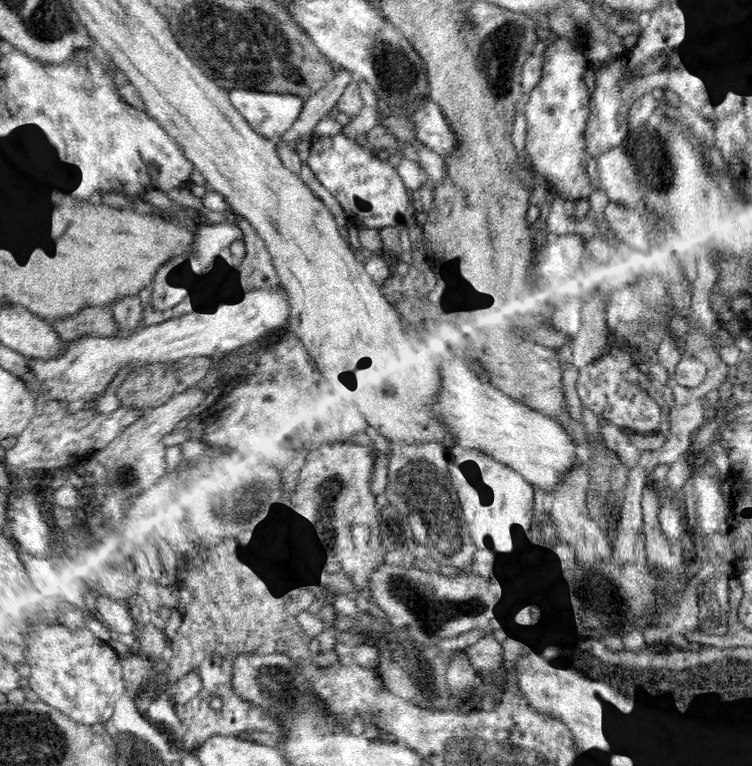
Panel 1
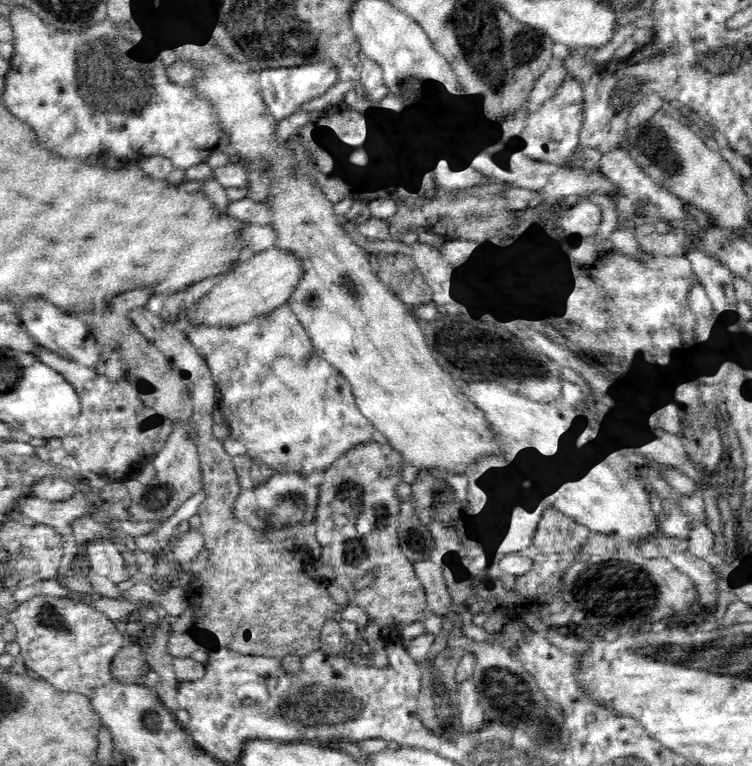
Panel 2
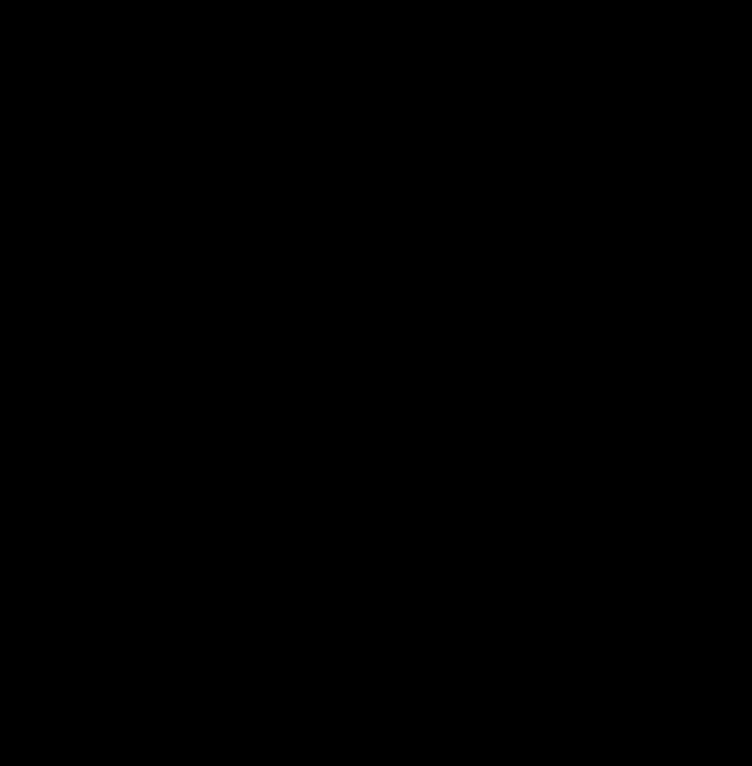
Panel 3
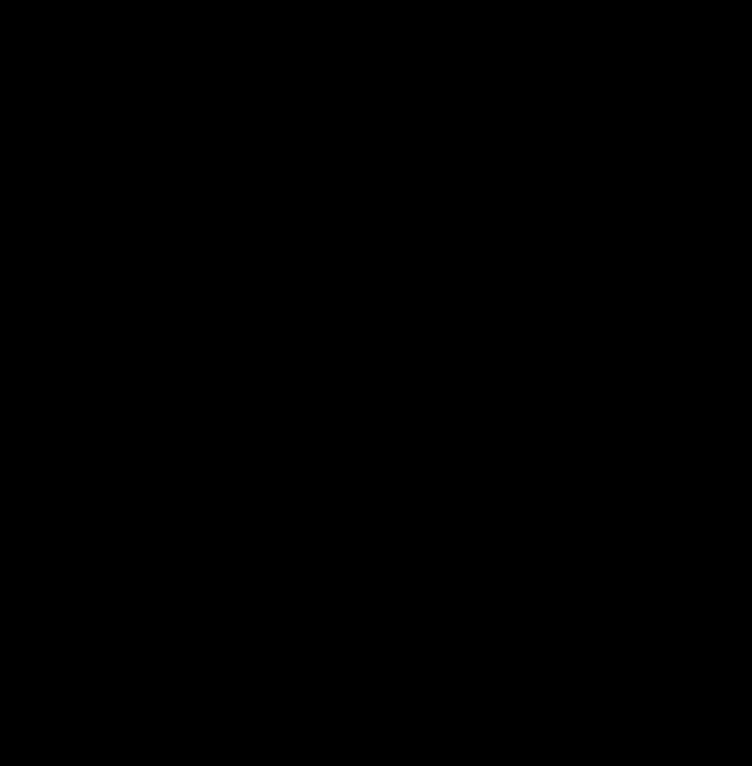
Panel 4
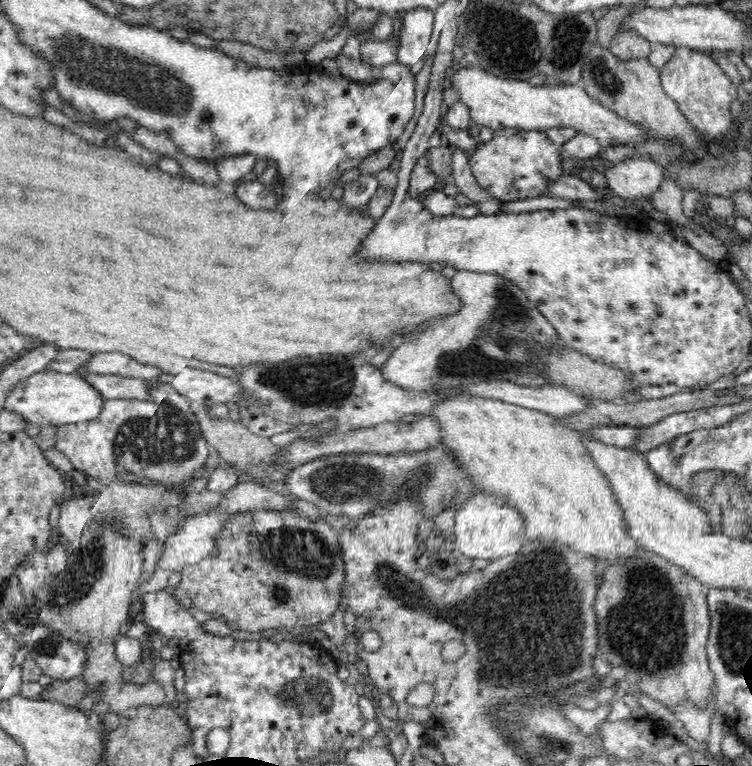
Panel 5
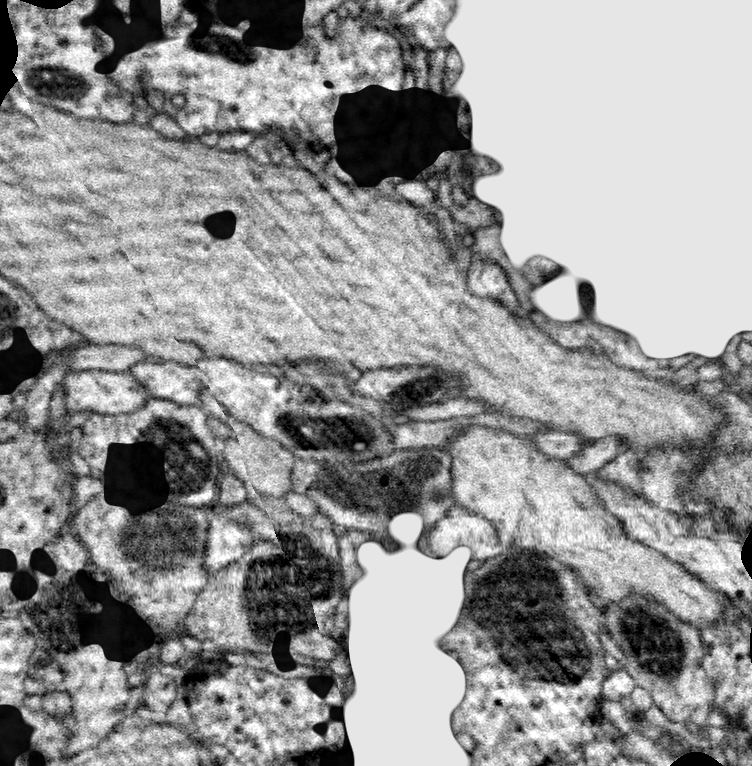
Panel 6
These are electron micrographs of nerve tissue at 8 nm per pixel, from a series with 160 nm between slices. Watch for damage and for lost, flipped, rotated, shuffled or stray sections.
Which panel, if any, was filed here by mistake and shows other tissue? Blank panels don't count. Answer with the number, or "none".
none

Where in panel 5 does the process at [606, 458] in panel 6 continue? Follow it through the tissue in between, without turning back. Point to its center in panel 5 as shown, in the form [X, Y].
[665, 431]

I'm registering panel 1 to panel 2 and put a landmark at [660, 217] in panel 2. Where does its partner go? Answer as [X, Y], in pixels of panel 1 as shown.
[647, 245]

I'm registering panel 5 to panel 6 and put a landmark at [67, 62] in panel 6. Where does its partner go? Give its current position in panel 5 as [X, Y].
[37, 69]

